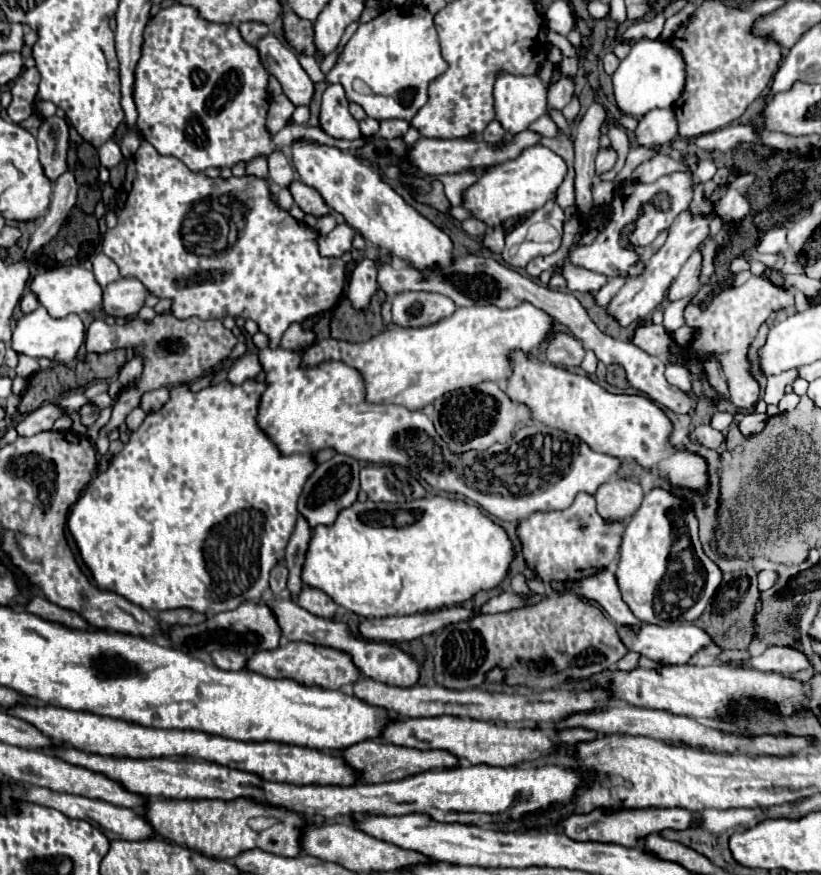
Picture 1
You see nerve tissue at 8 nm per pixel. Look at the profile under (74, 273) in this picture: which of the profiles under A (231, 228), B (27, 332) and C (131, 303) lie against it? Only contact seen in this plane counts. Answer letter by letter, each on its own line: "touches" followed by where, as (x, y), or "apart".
A: apart
B: touches (58, 317)
C: touches (102, 300)

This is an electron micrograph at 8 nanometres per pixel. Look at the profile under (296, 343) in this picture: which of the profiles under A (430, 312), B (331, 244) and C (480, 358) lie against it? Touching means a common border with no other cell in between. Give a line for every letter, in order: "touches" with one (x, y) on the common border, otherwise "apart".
A: apart
B: apart
C: touches (308, 347)

